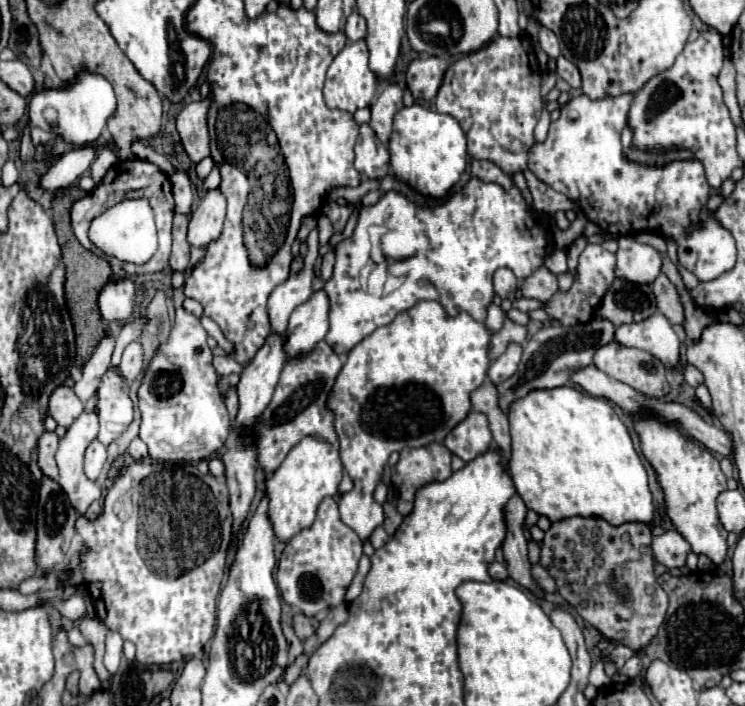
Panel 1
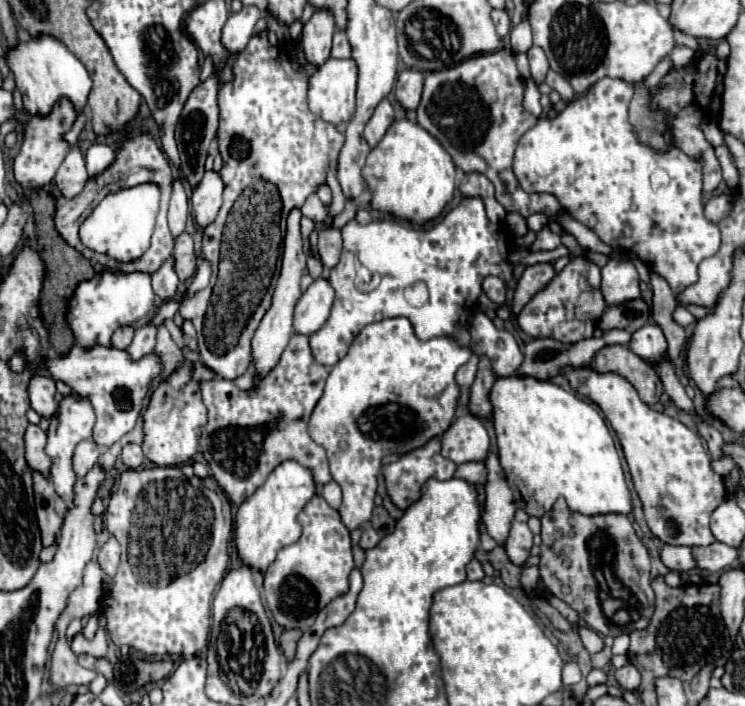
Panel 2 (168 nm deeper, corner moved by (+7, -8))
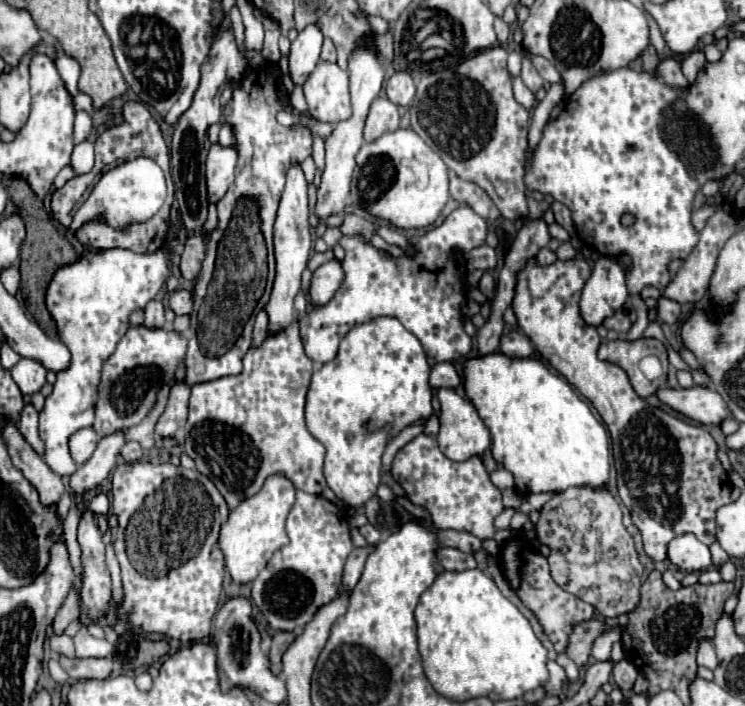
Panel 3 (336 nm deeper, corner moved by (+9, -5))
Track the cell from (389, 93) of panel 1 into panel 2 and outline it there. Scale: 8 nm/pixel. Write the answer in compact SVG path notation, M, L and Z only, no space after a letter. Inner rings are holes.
M383 99L383 101L377 105L373 117L369 119L369 123L367 123L367 127L365 127L365 139L367 139L369 147L375 147L375 145L381 141L381 137L385 135L385 131L387 131L389 125L393 123L393 119L395 119L395 117L393 117L393 107L391 107L391 103L389 103L387 99Z

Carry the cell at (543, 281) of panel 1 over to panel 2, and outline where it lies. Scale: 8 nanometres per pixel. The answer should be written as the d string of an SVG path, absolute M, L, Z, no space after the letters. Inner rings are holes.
M537 263L537 265L527 267L523 277L517 283L511 311L517 315L541 289L545 289L549 285L549 281L553 277L555 277L555 271L553 271L551 263Z

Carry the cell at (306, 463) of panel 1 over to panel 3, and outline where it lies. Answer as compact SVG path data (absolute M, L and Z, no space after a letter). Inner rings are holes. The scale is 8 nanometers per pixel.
M271 476L263 484L259 494L243 500L235 510L229 512L229 520L221 526L219 548L225 556L225 568L229 570L233 582L247 584L253 582L259 570L267 566L275 550L289 542L285 532L285 518L295 502L295 486L283 476Z

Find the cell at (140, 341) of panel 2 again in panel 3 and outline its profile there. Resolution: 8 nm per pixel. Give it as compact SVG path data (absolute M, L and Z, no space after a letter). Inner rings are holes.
M151 300L147 306L145 306L145 326L147 328L161 328L165 318L163 318L163 302L161 300Z

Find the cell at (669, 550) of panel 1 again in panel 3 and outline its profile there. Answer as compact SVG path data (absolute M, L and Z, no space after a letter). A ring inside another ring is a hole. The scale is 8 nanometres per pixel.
M683 534L669 544L669 560L683 572L701 572L711 568L709 546L693 534Z

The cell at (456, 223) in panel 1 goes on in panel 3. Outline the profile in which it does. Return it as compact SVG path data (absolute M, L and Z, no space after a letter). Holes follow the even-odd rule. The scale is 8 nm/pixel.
M463 204L451 212L441 226L429 230L421 238L411 238L415 252L405 258L379 254L379 250L365 244L361 236L343 236L339 242L345 248L345 280L341 288L327 304L315 306L311 314L299 320L305 354L315 364L331 362L337 356L339 342L353 326L377 316L391 316L423 342L431 366L467 356L471 350L471 338L463 330L461 308L465 292L459 292L461 258L459 254L453 254L453 250L465 254L471 248L485 244L485 234L487 222Z

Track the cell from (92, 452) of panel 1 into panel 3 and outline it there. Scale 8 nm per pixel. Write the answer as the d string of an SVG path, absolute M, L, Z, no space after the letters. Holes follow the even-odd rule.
M83 428L83 430L77 430L75 434L71 434L69 450L71 450L71 456L77 462L77 466L91 458L97 442L99 442L99 436L95 434L93 428Z

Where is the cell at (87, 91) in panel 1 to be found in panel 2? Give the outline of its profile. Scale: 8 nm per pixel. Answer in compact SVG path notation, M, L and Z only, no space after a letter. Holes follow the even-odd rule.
M41 35L31 39L29 43L19 43L15 49L7 53L7 63L15 75L17 89L23 97L23 109L31 115L45 117L53 111L59 99L67 97L77 113L83 113L91 93L91 77L83 63L55 37Z

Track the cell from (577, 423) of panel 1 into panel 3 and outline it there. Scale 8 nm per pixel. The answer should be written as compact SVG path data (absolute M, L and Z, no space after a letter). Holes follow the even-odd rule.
M501 352L469 358L463 364L463 388L467 398L477 408L479 418L491 434L493 458L515 476L515 490L521 496L541 494L553 490L567 490L569 486L603 486L609 480L609 434L605 426L593 416L589 404L573 390L573 386L551 374L535 358L511 358Z

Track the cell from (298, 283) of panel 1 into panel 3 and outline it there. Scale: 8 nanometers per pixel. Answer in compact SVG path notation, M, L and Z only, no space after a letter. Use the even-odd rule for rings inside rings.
M295 86L295 88L293 88L293 92L291 92L289 100L291 100L291 106L293 106L293 110L295 110L295 112L307 112L305 96L303 96L303 90L301 90L299 86Z

